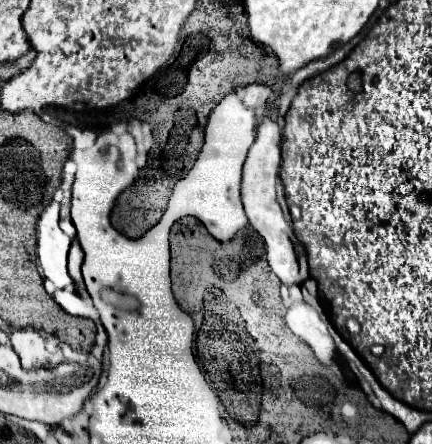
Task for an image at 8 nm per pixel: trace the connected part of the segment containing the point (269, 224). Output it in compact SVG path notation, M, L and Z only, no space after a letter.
M269 116L263 118L263 124L259 124L257 138L249 150L249 156L243 166L243 182L241 182L241 200L245 214L249 218L249 224L259 232L259 236L265 242L265 252L267 252L267 262L271 270L277 274L277 278L283 284L303 284L309 278L307 272L307 254L301 242L295 238L293 228L289 222L283 218L281 206L275 200L275 182L277 182L277 172L281 164L281 130L275 122L271 122Z

